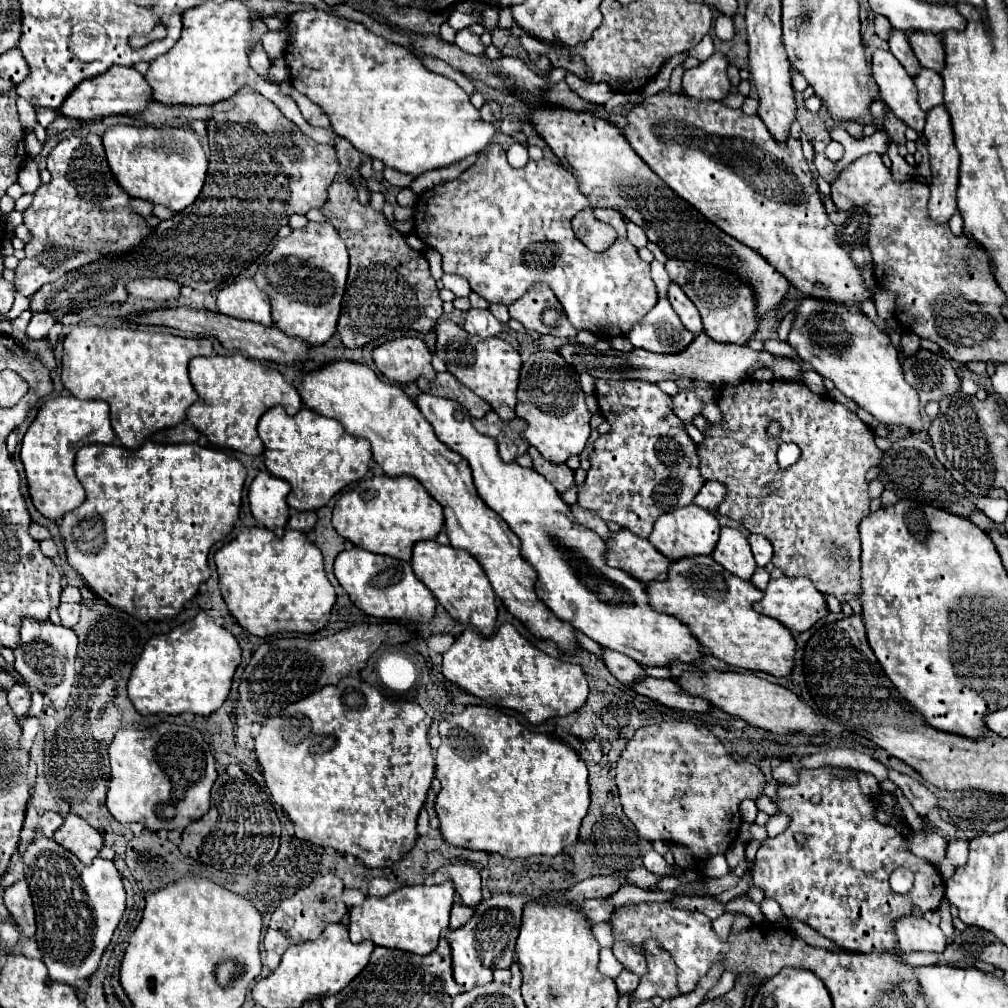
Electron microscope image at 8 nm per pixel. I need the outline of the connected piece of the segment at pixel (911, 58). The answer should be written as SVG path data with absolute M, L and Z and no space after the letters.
M894 29L892 31L892 35L890 35L890 51L892 51L892 55L904 65L904 69L912 75L912 77L916 77L918 73L920 73L920 63L916 61L916 55L912 53L912 49L910 49L910 45L908 45L908 39L904 37L904 33L902 31L898 31L898 29Z

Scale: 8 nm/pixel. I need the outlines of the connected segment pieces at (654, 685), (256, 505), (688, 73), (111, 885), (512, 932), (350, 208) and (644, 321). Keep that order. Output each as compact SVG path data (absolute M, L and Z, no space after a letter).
M646 677L646 681L634 685L634 691L652 701L658 701L666 707L672 707L672 709L694 711L694 713L708 713L712 709L710 701L706 701L702 697L692 697L690 693L680 689L676 685L676 681L672 681L672 679Z
M268 471L258 473L248 489L248 501L254 519L270 531L284 531L288 523L288 493L288 481L274 477Z
M714 53L710 59L694 69L686 69L682 77L680 95L694 101L722 101L730 93L730 81L726 75L728 61L724 55Z
M36 837L28 845L24 853L24 875L36 909L36 941L44 953L50 977L72 985L80 999L84 999L78 985L86 985L88 977L96 971L126 907L122 877L112 861L96 857L92 865L84 865L76 855L46 837Z
M492 895L488 901L482 901L472 919L460 929L450 929L446 933L446 941L452 949L452 967L454 979L464 991L470 991L476 985L486 985L492 981L492 973L498 967L510 967L514 961L514 945L520 929L522 905L528 903L528 897L516 895Z
M334 181L328 189L328 201L320 211L338 231L350 253L348 285L336 327L340 341L356 349L374 341L380 345L404 335L430 333L442 317L442 299L426 257L410 249L404 235L394 231L380 213L368 205L360 205L358 193L350 183Z
M658 299L656 307L646 313L626 337L634 347L654 353L680 353L696 339L696 335L682 325L668 299Z

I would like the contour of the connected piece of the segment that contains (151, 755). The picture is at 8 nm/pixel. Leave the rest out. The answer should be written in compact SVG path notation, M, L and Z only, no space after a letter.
M160 723L152 729L120 729L108 749L110 753L110 787L108 787L108 811L120 823L144 823L148 829L184 829L186 825L198 821L210 809L210 791L218 777L214 755L210 745L204 741L202 733L188 725Z

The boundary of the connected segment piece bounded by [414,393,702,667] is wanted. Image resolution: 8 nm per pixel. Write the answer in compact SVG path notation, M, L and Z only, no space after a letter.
M420 393L414 403L432 425L436 437L470 463L480 499L496 511L522 541L522 557L538 571L536 593L556 617L570 621L602 647L628 655L640 665L670 667L672 661L700 661L702 645L692 631L676 617L656 613L648 603L644 583L606 565L606 543L596 533L576 523L570 507L550 481L534 469L504 463L498 455L496 441L474 429L468 411L460 403L428 393Z

